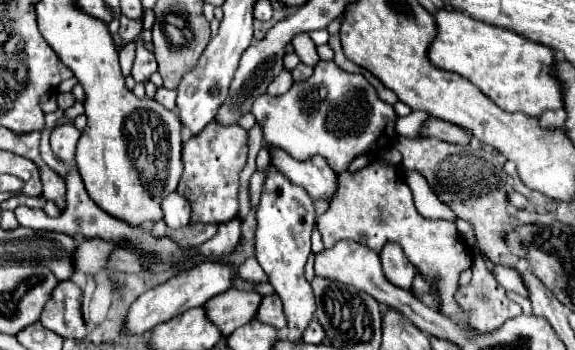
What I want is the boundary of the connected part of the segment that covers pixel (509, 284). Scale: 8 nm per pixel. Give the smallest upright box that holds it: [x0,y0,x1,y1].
[492,266,528,296]

